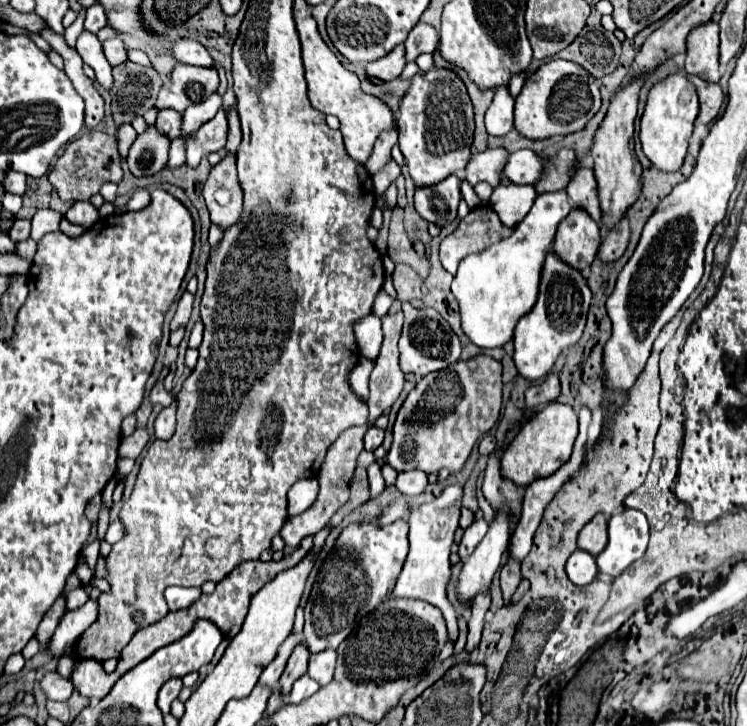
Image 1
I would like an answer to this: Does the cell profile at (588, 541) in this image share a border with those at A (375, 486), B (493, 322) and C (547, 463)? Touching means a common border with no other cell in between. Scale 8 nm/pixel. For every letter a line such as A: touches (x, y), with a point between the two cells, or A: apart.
A: apart
B: apart
C: apart

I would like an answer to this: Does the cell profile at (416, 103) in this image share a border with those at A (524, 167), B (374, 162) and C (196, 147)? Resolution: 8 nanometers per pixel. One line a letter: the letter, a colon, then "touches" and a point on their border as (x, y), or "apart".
A: apart
B: touches (397, 132)
C: apart

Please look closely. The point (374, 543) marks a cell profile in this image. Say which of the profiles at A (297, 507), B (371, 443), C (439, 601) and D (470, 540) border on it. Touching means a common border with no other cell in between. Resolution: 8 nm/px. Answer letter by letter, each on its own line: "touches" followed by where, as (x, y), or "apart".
A: apart
B: apart
C: touches (404, 558)
D: apart

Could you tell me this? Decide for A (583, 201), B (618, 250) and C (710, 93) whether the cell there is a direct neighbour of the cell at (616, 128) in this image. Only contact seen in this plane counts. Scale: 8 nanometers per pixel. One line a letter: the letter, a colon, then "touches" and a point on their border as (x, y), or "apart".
A: touches (597, 196)
B: touches (617, 224)
C: apart

